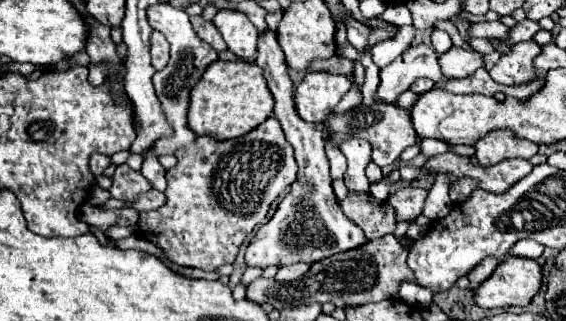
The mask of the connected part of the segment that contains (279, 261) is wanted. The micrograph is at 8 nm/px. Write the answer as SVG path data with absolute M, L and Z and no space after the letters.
M268 28L258 38L256 64L264 70L264 78L276 100L274 116L278 118L278 122L286 134L286 140L294 148L294 158L298 164L298 178L292 184L290 194L286 194L286 198L278 204L274 216L252 238L252 242L246 250L246 264L260 266L260 268L286 266L286 264L296 264L296 262L314 264L332 254L364 246L368 242L368 238L354 222L350 222L344 216L344 212L338 206L336 196L332 192L330 166L328 166L328 158L324 154L322 132L316 130L314 124L304 122L296 114L294 88L292 88L292 80L286 74L288 66L284 60L284 52L280 50L276 34Z

